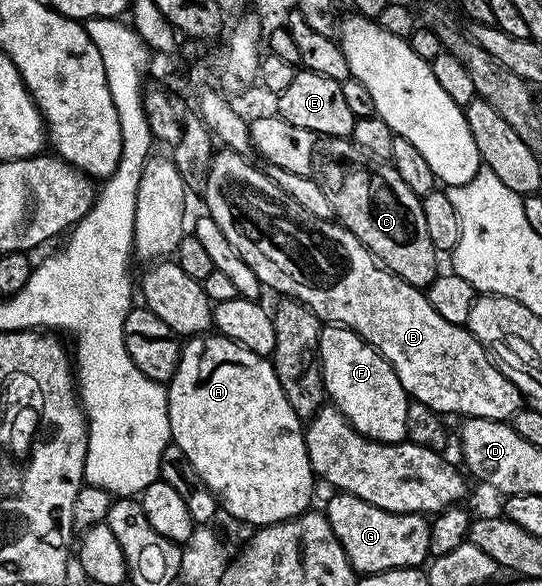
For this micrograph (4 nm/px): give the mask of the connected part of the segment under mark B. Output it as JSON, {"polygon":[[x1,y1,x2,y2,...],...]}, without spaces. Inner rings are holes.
{"polygon":[[223,147,221,151,215,151,210,157,210,165,206,172,206,186,204,189,204,196,206,196,205,211,214,219,216,226,220,226,220,230,224,230,224,238,228,238,228,242,234,247,236,254,240,254,240,258,244,258,244,262,248,262,248,266,252,266,252,274,256,274,256,278,262,284,263,289,270,291,271,288,274,292,282,292,278,294,281,294,283,297,307,304,316,313,319,320,326,324,339,324,341,328,351,328,361,340,372,345,390,363,392,370,400,378,400,386,404,386,406,395,410,400,424,402,424,406,428,406,440,414,451,412,452,415,458,416,457,418,484,418,485,420,501,420,506,422,517,414,519,408,523,407,524,404,522,392,512,381,504,378,502,369,494,363,490,353,470,333,469,328,461,324,444,322,444,318,440,318,440,314,436,314,436,310,432,310,432,306,428,302,423,289,412,287,411,284,404,282,399,276,394,275,393,272,382,267,375,260,374,255,343,224,339,224,337,219,325,220,324,218,316,218,316,214,308,214,308,210,304,210,304,206,300,206,300,202,296,202,296,198,292,198,284,191,270,175,265,171,261,172,256,165,249,164,246,161,247,157,243,153,236,152,233,148,227,147]]}

